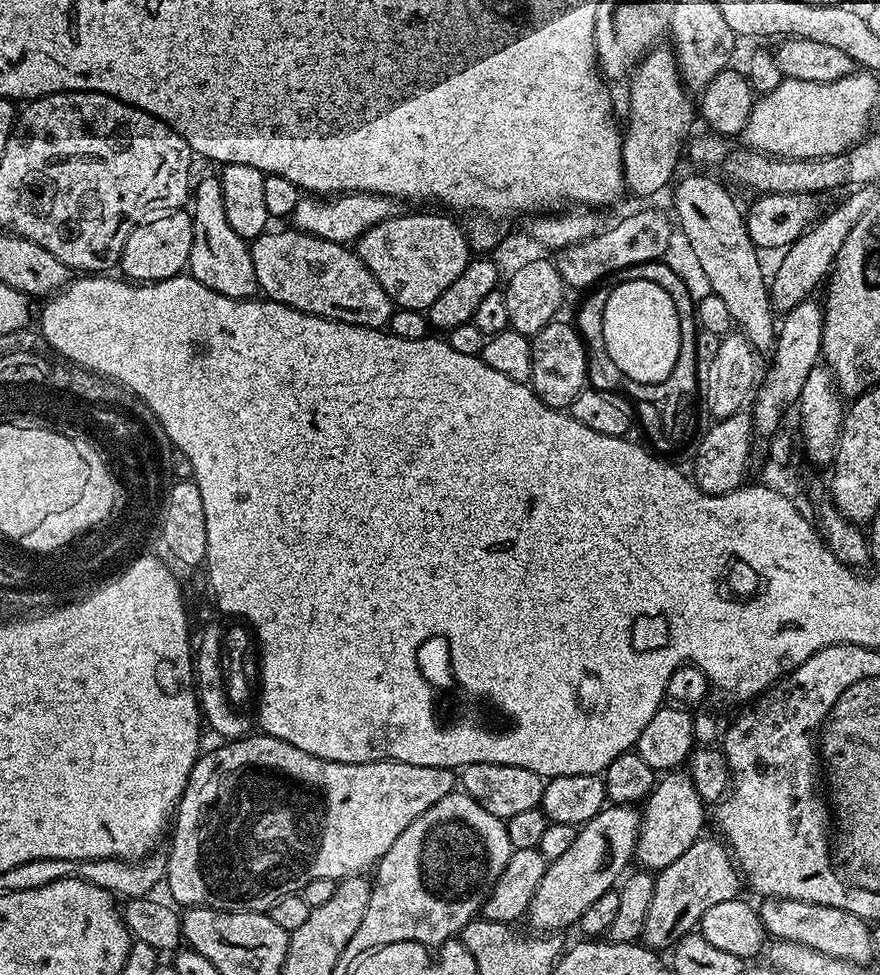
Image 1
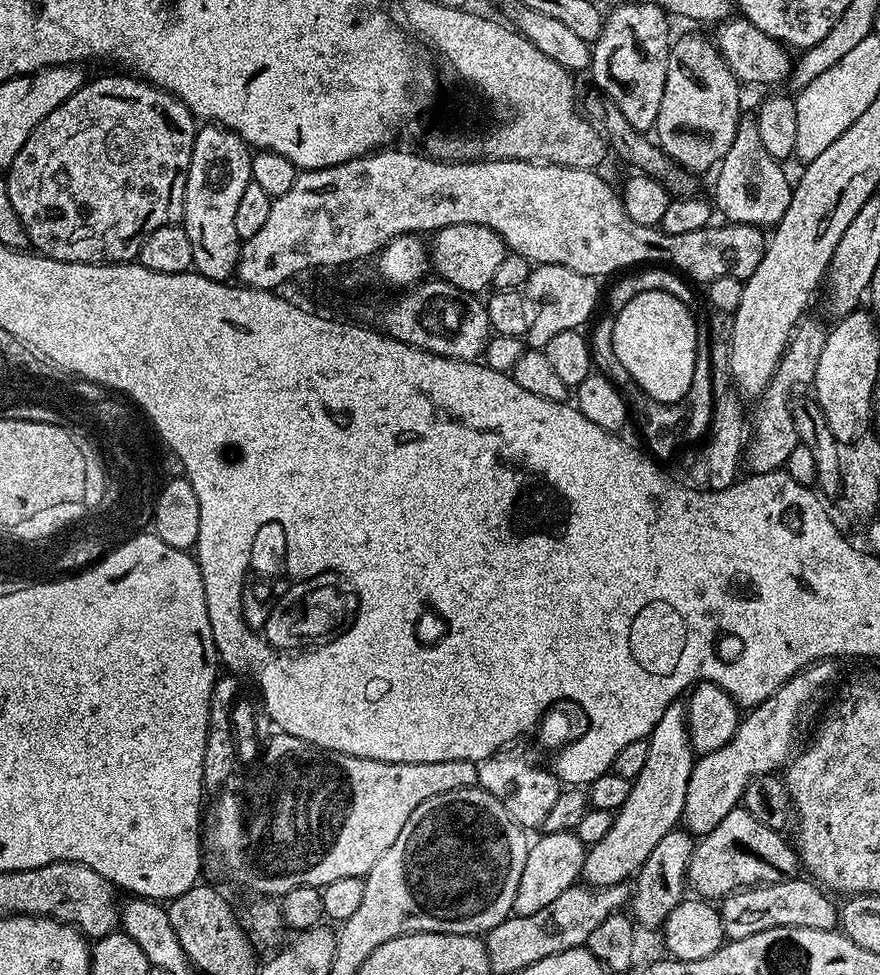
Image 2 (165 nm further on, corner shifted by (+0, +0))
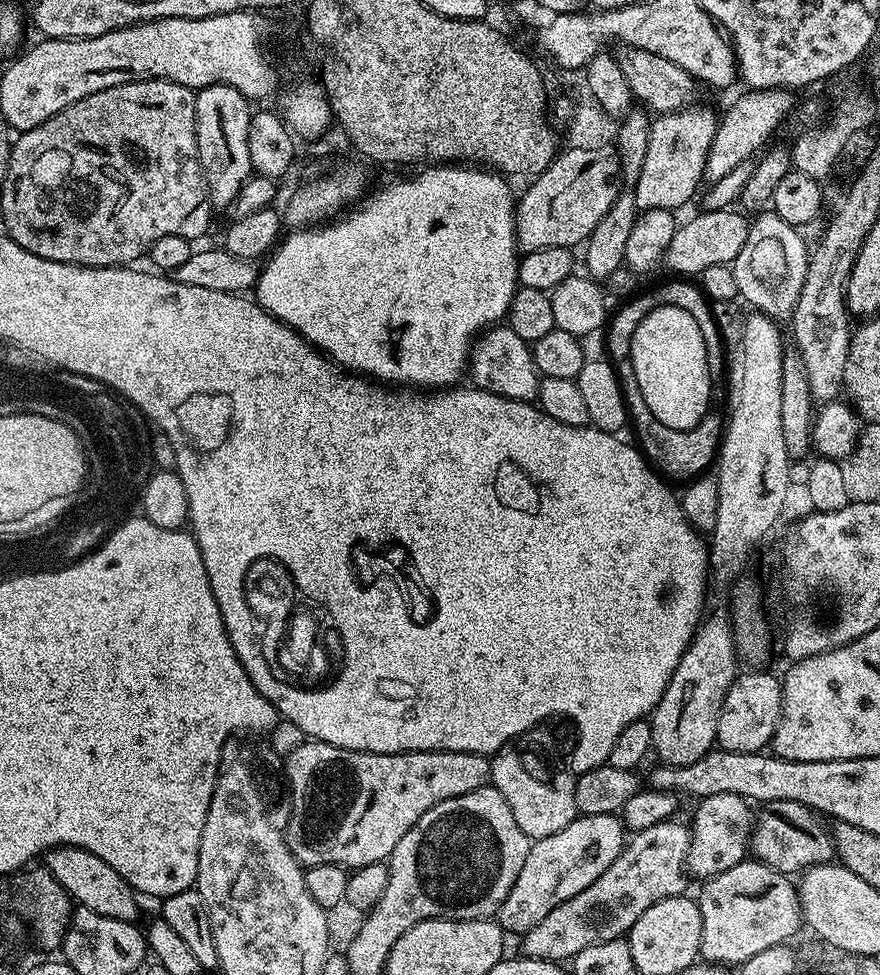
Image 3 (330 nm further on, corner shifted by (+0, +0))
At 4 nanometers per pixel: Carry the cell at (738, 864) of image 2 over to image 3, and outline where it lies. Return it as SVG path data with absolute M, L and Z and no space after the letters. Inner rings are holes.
M777 801L769 816L759 817L758 831L750 841L755 859L768 864L773 870L785 874L799 873L813 864L826 864L833 859L833 833L824 825L821 813L809 810L805 804Z

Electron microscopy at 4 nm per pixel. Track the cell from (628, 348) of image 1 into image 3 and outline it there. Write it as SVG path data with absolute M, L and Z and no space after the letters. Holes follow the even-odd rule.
M678 306L650 310L638 322L630 342L630 358L638 390L646 400L650 413L671 430L690 431L702 422L712 403L712 373L707 369L710 345L702 338L698 322Z

